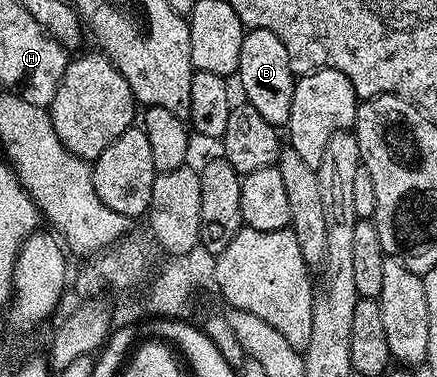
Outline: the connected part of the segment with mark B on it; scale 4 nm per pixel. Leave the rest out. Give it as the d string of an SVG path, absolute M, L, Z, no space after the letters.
M248 29L241 44L241 60L237 71L239 86L243 89L246 105L257 108L269 124L276 128L286 127L289 120L289 108L293 108L293 92L297 75L289 64L289 52L285 52L285 44L273 36L268 30Z

